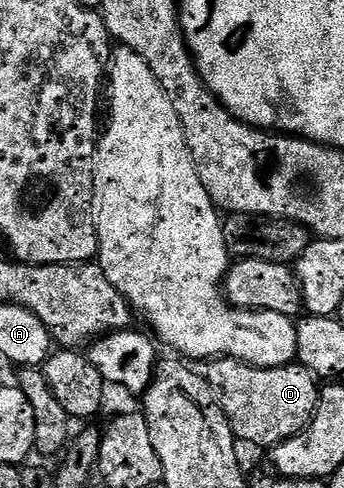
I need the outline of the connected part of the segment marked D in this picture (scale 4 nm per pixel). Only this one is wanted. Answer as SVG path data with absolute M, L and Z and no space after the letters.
M218 357L207 362L206 376L233 433L252 445L271 447L298 435L312 422L320 398L317 378L299 363L257 367L233 357Z

